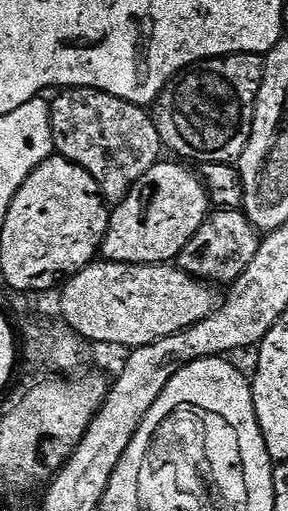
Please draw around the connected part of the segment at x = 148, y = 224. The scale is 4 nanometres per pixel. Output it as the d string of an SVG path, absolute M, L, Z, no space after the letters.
M162 160L156 162L131 188L131 192L123 201L112 207L109 216L109 227L105 239L101 241L100 253L106 262L122 262L132 266L155 266L169 264L180 255L182 248L199 232L205 219L211 213L209 193L205 184L196 173L188 170L188 165L177 160Z

